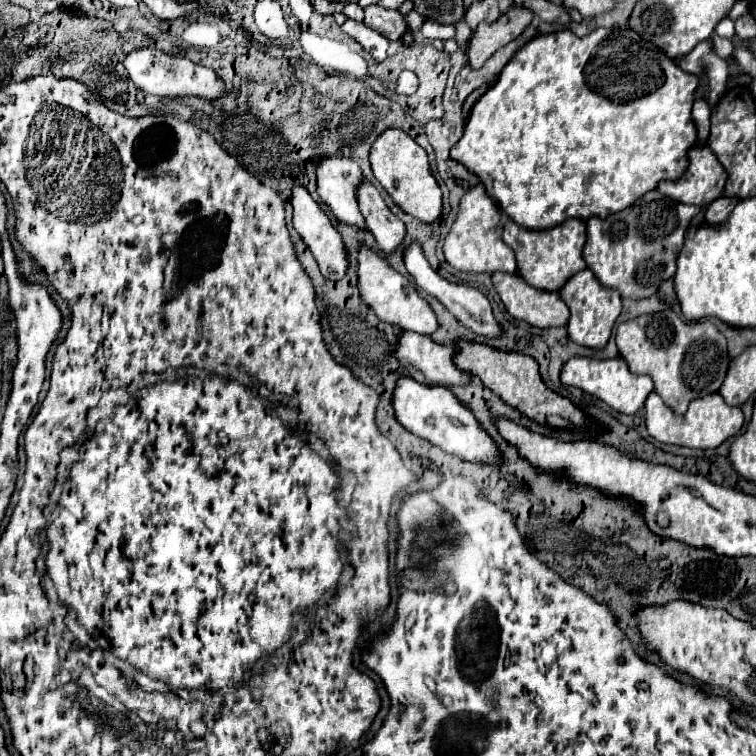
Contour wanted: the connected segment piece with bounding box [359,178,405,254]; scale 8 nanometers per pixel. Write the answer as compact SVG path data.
M367 180L359 184L359 208L381 252L393 252L405 238L405 224L389 210L381 192Z

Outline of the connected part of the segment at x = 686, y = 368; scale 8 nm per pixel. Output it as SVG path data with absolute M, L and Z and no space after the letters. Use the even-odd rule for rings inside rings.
M671 308L619 324L615 342L629 370L651 376L655 392L675 414L683 414L691 400L717 392L729 366L727 340L711 322L685 322Z

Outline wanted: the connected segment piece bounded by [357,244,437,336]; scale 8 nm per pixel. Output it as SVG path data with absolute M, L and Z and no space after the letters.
M359 244L357 254L357 288L361 292L361 298L375 310L375 314L389 324L399 326L401 330L417 332L431 336L437 330L437 318L431 306L425 302L425 298L419 294L419 290L413 286L413 282L391 268L391 264L381 258L375 250Z

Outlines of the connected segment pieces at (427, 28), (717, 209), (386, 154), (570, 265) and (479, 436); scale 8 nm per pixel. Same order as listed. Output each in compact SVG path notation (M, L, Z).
M427 20L427 22L421 26L421 34L427 36L427 38L449 40L449 38L455 38L455 26L445 26L445 24L439 24L439 22L435 22L435 20Z
M725 196L719 198L719 200L715 200L715 202L711 202L707 206L707 210L705 210L705 220L709 224L723 224L727 220L727 216L731 214L731 210L737 206L737 202L739 200L725 198Z
M395 128L385 130L373 142L369 152L369 162L375 178L381 182L381 186L389 192L389 196L401 210L427 224L435 222L441 216L441 188L429 170L425 150L411 136Z
M571 218L563 224L557 224L549 230L527 230L517 226L513 220L507 220L503 226L503 242L515 252L517 258L517 274L523 276L523 280L539 290L557 292L571 276L585 270L585 260L581 256L583 244L585 244L585 222Z
M401 376L395 382L393 410L399 424L403 424L409 432L429 440L431 444L439 446L449 454L455 454L467 462L499 462L499 450L491 436L477 424L475 416L445 386L427 386L419 384L411 376Z

